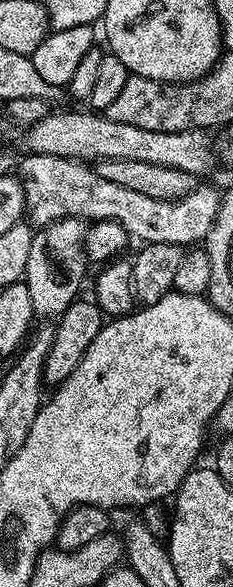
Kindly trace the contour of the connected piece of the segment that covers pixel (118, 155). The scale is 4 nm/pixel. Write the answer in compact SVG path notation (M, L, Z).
M54 110L35 126L28 128L28 150L34 155L54 155L78 161L122 159L123 161L147 161L151 165L163 165L183 169L201 177L215 163L215 147L209 144L204 130L190 129L175 133L155 133L151 129L139 129L139 125L123 125L123 121L111 121L108 114L85 111Z

